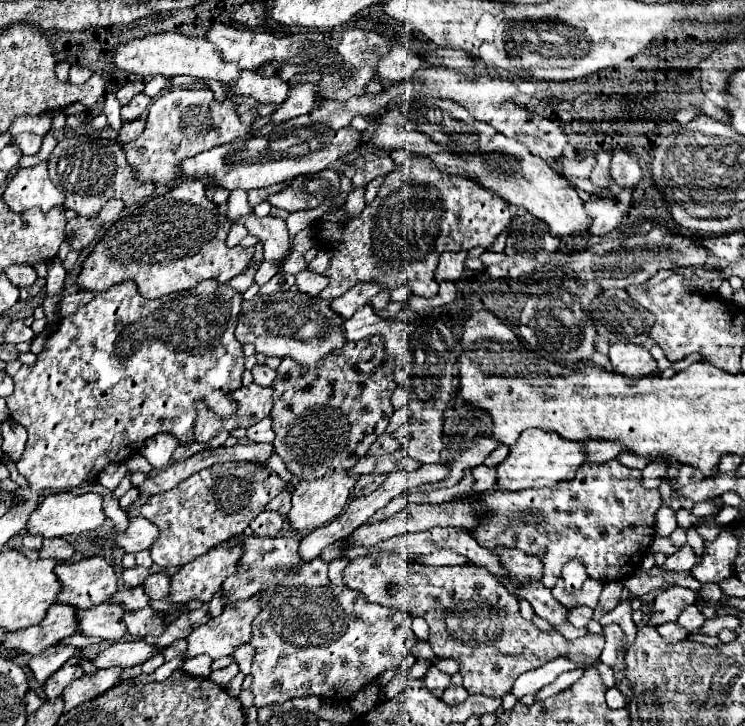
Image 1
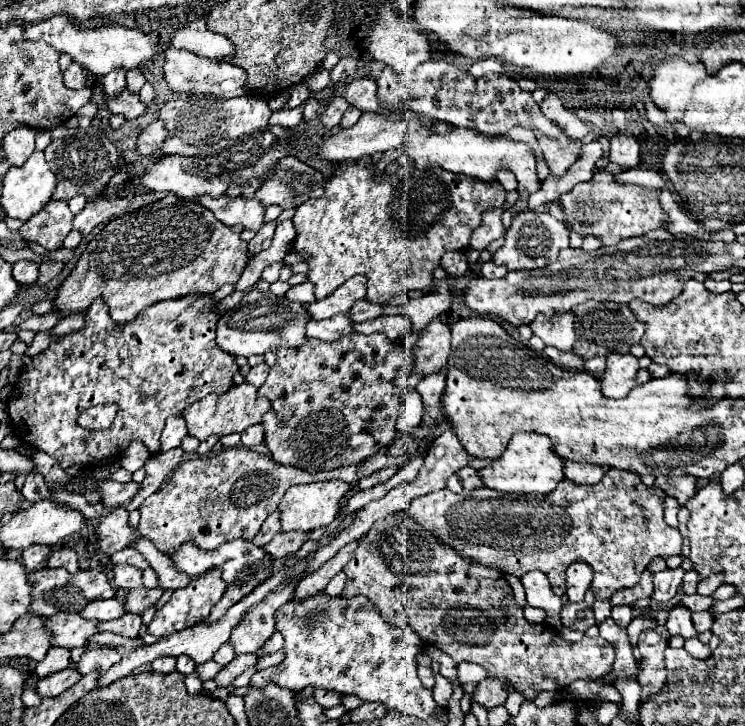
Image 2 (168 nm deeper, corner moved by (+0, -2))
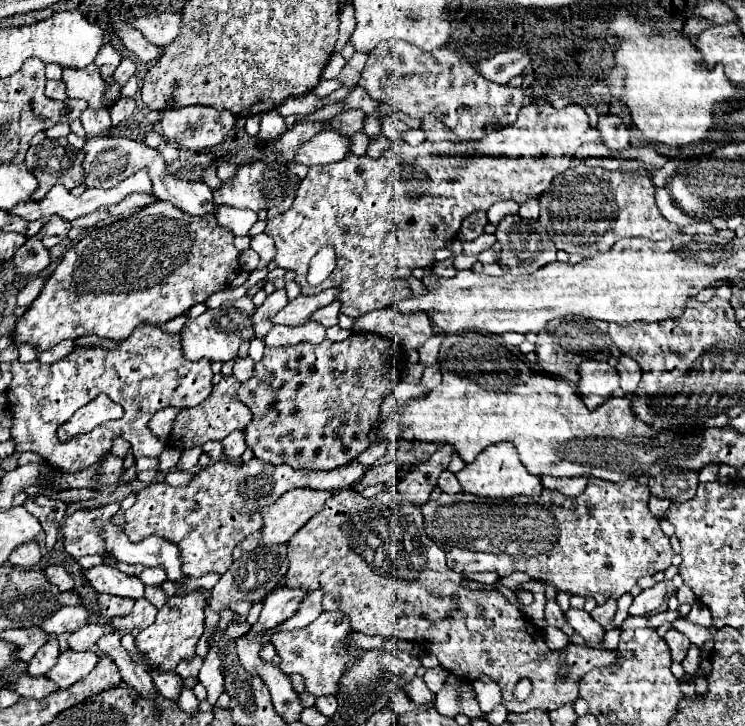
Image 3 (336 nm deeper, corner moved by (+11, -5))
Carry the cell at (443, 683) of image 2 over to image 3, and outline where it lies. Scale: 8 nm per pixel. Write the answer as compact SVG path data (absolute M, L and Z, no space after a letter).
M418 676L414 680L410 680L410 684L404 688L404 692L416 704L430 704L430 702L434 702L434 694L428 690L426 682L422 678L418 678Z

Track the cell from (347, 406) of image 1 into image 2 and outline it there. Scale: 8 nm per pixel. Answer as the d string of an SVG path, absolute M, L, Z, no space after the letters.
M351 333L331 343L309 339L299 349L283 347L275 353L277 363L271 367L263 387L259 387L259 391L265 391L271 401L271 411L265 413L263 425L265 445L269 447L273 461L313 473L357 465L391 445L395 437L395 421L401 411L405 379L411 373L411 351L405 345L389 341L383 333Z

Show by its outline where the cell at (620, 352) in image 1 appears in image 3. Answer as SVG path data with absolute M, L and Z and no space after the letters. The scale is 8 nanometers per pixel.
M582 360L578 366L578 374L580 382L576 392L588 410L594 410L604 400L608 400L620 382L620 374L616 372L616 368L600 360Z

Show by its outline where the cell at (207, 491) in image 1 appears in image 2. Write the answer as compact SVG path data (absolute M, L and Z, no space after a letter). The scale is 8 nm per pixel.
M247 447L225 449L213 457L197 457L183 461L169 481L139 507L141 521L139 533L153 541L161 553L175 553L183 543L191 541L199 549L217 549L225 541L233 539L253 539L261 529L265 517L277 509L285 491L297 483L313 483L339 479L345 483L357 483L361 477L367 477L385 467L403 467L409 461L409 455L391 457L377 453L361 461L359 465L341 467L333 471L307 473L297 467L283 467L275 463L269 455L255 453Z

